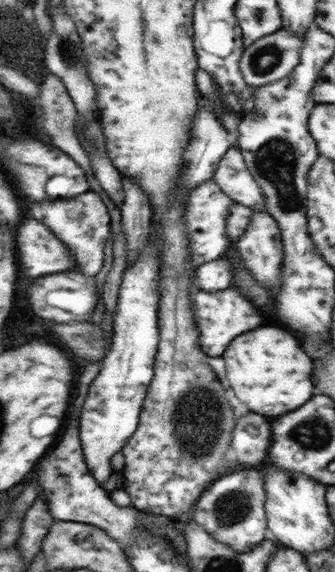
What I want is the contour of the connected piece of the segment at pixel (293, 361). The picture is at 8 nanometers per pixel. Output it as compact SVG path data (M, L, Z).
M265 326L237 336L225 350L223 360L235 396L257 414L281 416L303 406L313 396L313 362L301 350L297 338L281 328Z

